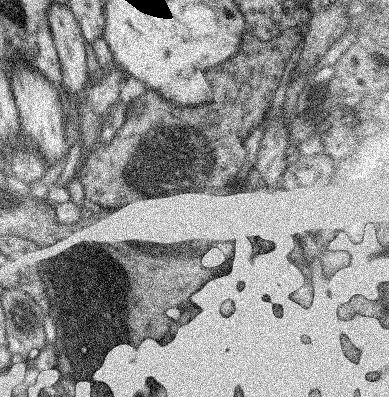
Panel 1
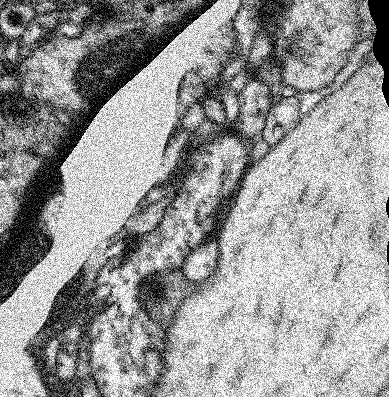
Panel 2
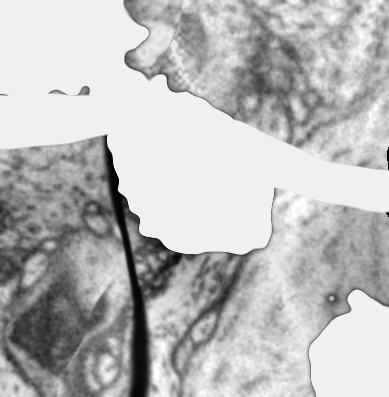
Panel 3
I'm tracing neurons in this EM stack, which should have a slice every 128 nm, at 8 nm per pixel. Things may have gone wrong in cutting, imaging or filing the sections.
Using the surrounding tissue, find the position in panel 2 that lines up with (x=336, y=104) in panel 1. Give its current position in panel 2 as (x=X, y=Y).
(x=310, y=43)

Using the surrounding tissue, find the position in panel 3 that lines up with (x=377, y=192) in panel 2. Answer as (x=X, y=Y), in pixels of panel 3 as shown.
(x=383, y=253)

